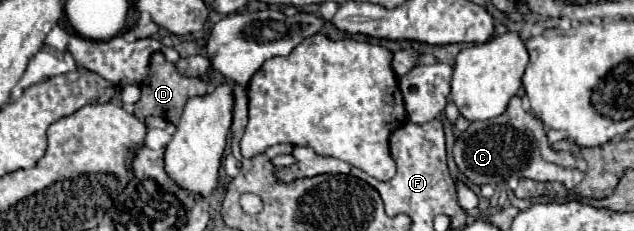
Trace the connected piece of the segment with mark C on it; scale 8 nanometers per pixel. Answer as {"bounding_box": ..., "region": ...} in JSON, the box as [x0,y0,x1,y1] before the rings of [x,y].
{"bounding_box":[454,96,584,190],"region":[[[514,96],[508,104],[508,110],[502,116],[494,120],[470,124],[468,130],[460,134],[454,146],[454,160],[458,164],[460,174],[478,186],[498,184],[500,180],[508,180],[510,176],[514,176],[514,178],[532,178],[540,182],[560,180],[566,184],[566,188],[572,190],[584,178],[584,172],[546,162],[540,154],[534,134],[526,126],[524,116],[526,116],[526,110],[522,108],[522,100],[520,96]]]}

